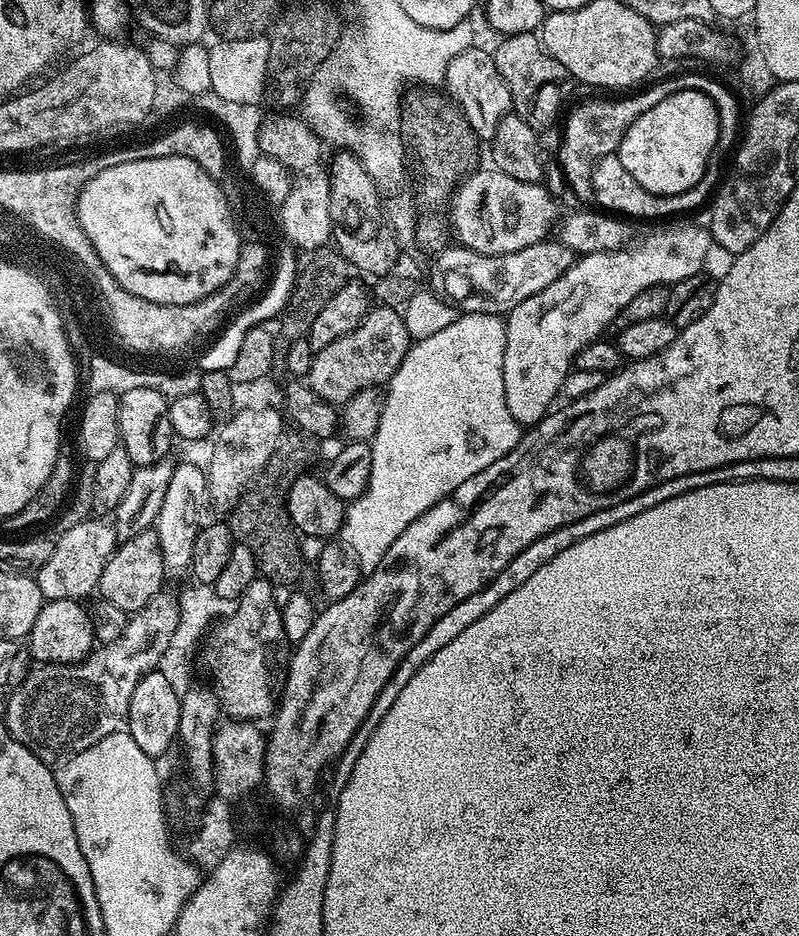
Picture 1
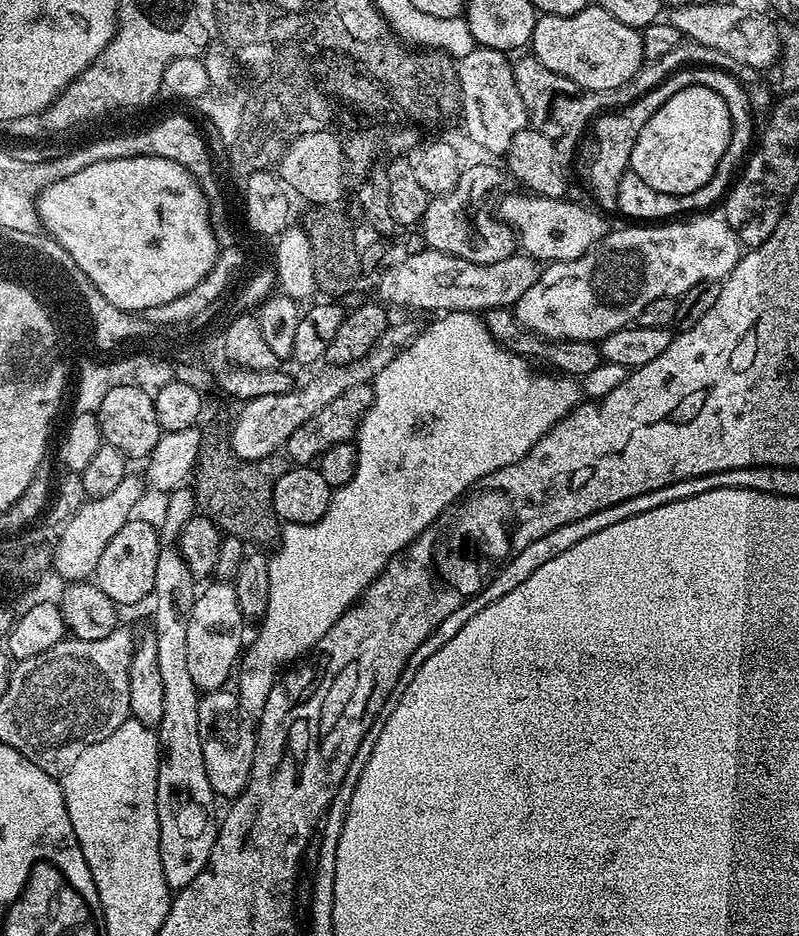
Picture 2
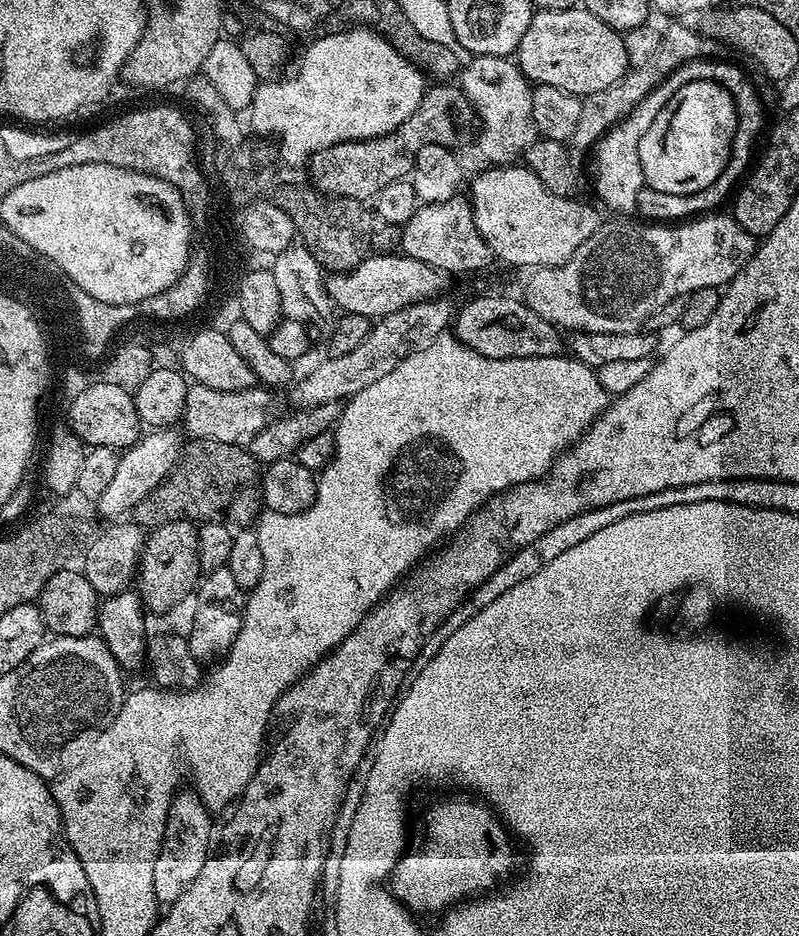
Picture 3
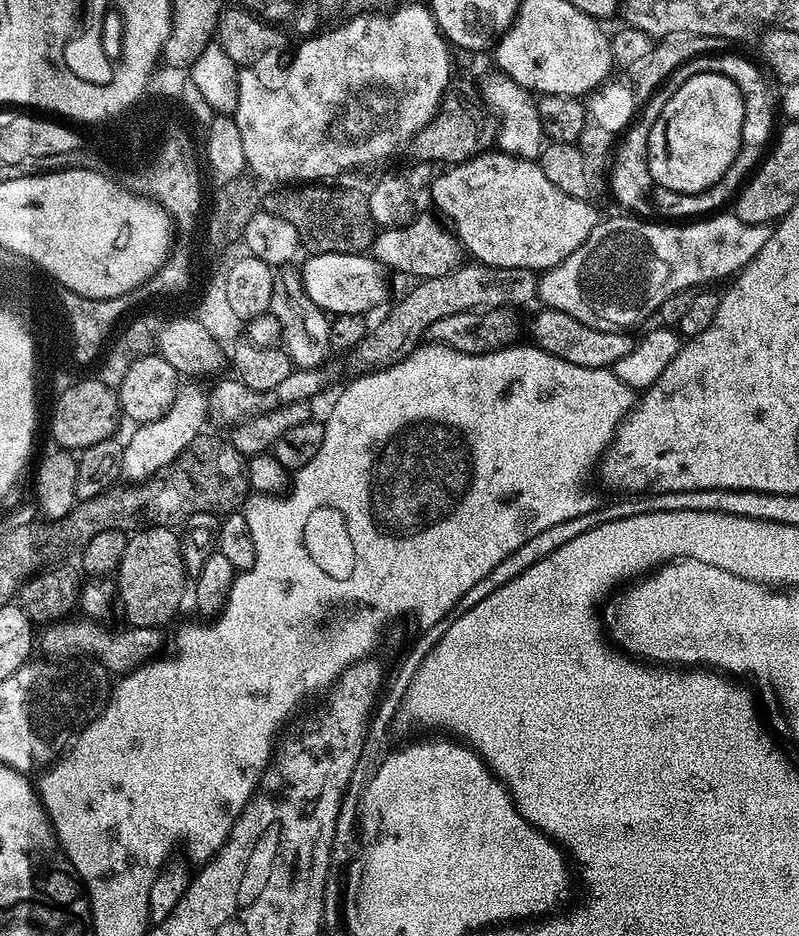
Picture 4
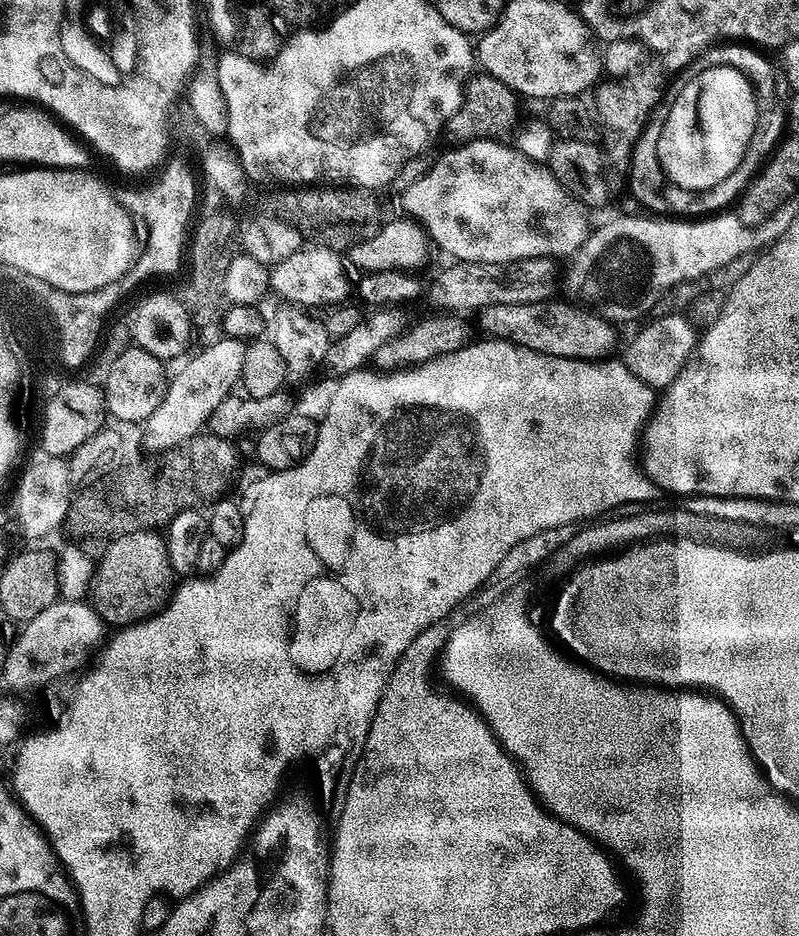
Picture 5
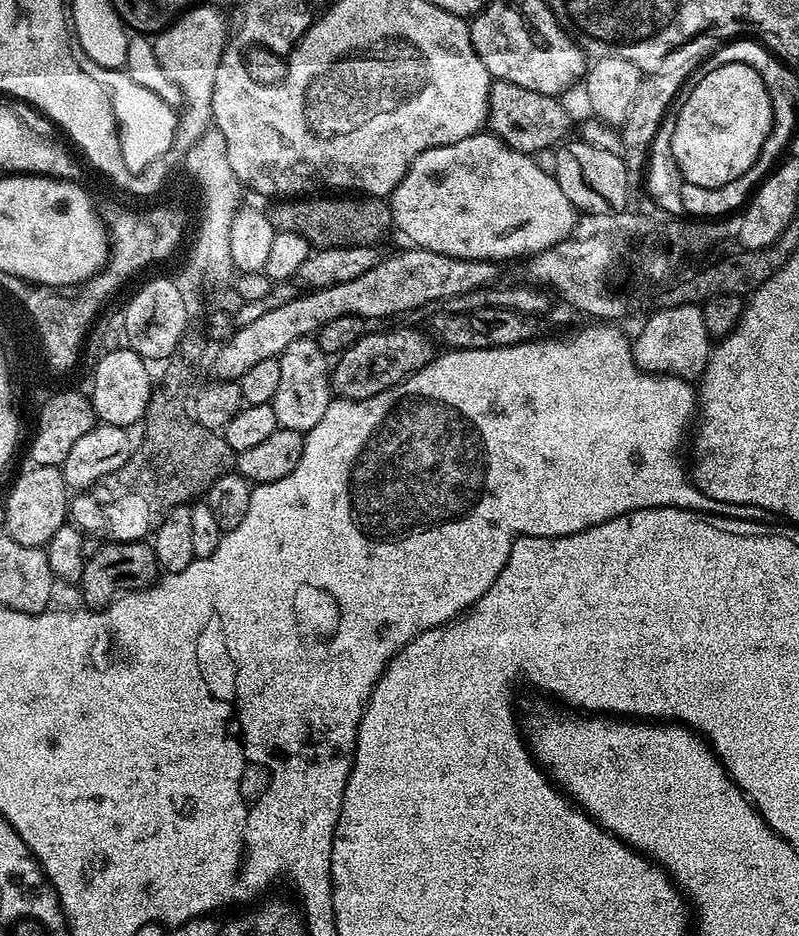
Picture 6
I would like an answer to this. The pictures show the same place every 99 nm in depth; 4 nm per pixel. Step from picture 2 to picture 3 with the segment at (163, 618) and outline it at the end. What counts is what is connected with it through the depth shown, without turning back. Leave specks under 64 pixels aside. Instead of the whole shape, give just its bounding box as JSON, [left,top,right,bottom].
[154,791,212,906]

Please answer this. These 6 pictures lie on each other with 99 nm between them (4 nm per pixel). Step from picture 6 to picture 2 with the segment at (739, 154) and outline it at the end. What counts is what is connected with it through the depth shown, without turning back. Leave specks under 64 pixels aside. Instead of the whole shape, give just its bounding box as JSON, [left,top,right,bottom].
[630,86,732,194]

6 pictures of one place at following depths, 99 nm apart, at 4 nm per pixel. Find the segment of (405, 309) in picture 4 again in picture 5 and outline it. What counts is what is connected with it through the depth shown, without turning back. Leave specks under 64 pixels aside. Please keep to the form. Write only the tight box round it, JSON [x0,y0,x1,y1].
[432,256,556,314]

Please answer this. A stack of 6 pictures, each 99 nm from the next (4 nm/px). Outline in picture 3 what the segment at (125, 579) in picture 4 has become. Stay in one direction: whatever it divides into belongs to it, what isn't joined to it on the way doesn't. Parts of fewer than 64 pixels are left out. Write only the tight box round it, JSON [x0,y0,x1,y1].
[138,518,202,613]

